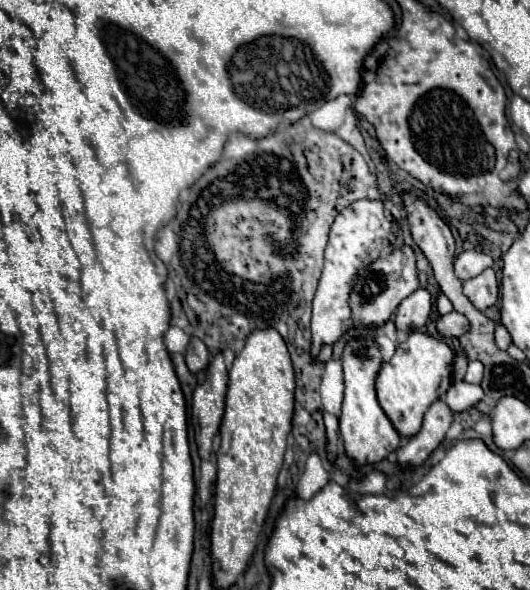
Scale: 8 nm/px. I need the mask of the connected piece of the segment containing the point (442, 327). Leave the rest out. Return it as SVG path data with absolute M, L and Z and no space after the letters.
M453 310L453 312L449 312L449 314L439 318L437 330L445 338L459 338L459 336L463 336L469 330L469 320L463 314Z

